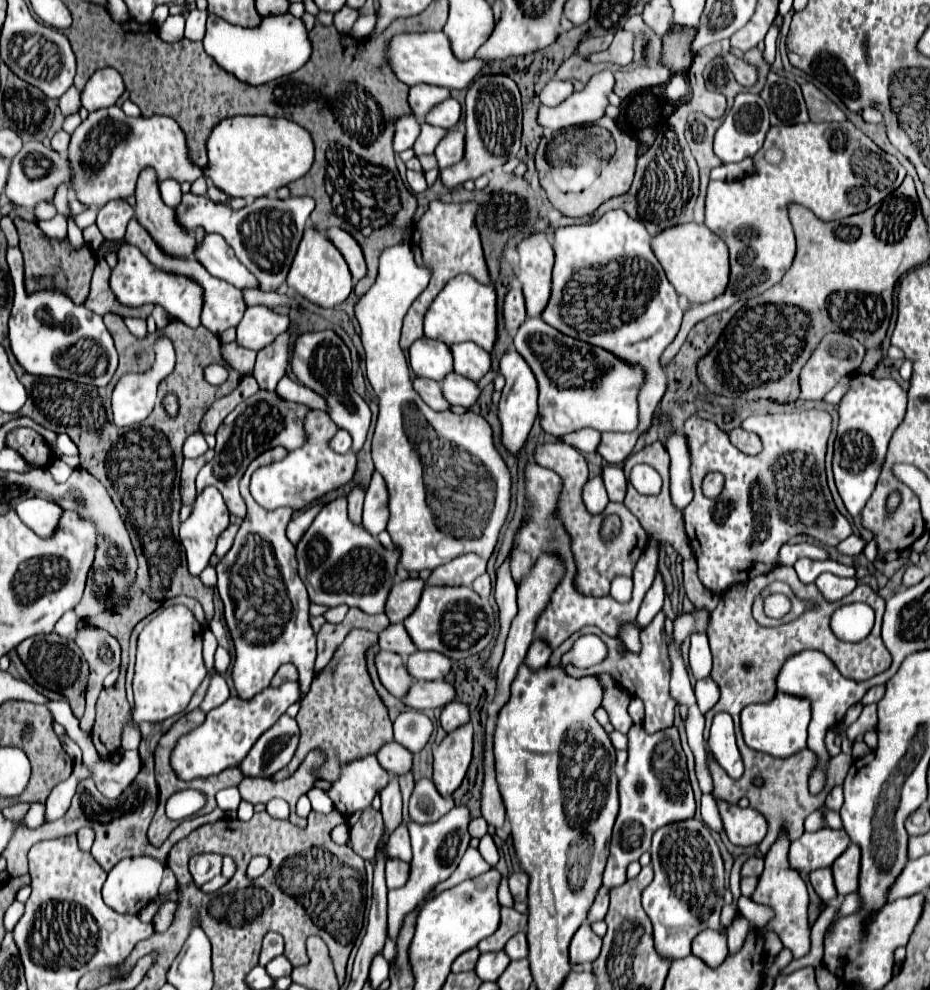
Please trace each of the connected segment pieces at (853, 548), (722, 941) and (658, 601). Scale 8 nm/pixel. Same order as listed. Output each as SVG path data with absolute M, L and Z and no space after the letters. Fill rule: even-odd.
M851 535L851 537L847 537L845 541L841 541L835 549L837 549L841 555L849 555L849 557L853 557L853 555L861 553L863 547L865 547L865 541L863 541L861 537L857 537L857 535Z
M703 929L691 941L691 953L697 955L699 959L703 959L711 967L723 963L723 957L727 957L727 937L725 937L725 933L715 931L715 929Z
M657 575L653 587L647 591L647 595L639 607L639 613L637 613L637 623L641 627L647 627L651 623L651 619L661 611L663 597L665 597L665 585L663 585L661 575Z

